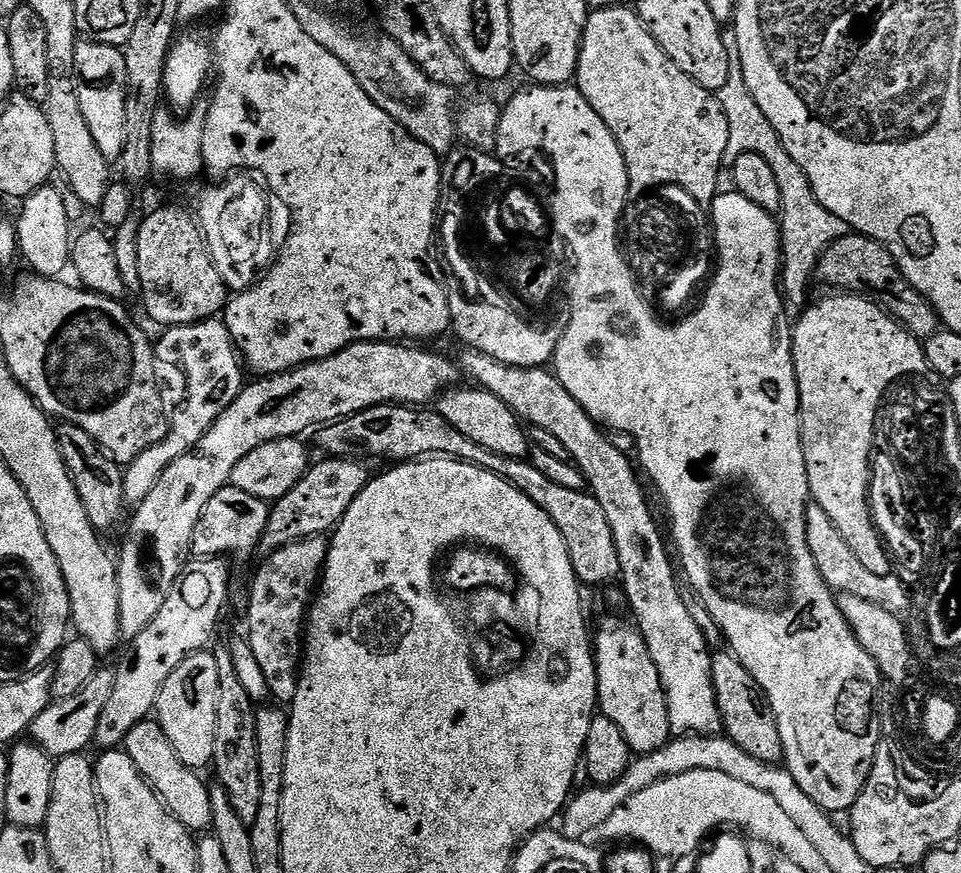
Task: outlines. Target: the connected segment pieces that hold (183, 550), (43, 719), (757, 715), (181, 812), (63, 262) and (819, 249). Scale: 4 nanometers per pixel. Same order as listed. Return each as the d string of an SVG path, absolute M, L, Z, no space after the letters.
M361 340L350 346L346 346L338 354L327 356L321 360L315 360L309 364L299 364L297 368L291 368L289 372L279 372L273 376L265 376L256 378L256 381L245 383L241 388L238 398L234 398L234 402L230 402L230 406L226 406L226 410L222 410L222 414L214 422L214 426L210 426L210 430L206 430L206 434L202 434L202 438L193 448L182 454L180 458L174 458L174 462L170 462L170 466L166 466L166 470L158 478L158 482L154 482L154 486L150 490L150 494L146 494L144 501L135 505L136 512L127 521L128 533L124 536L124 545L120 548L120 556L116 560L116 573L118 574L118 614L120 615L120 635L125 641L138 638L138 634L142 634L142 630L146 630L146 626L154 620L158 610L162 610L162 602L166 602L168 591L174 586L174 582L180 576L180 572L184 565L190 559L192 550L192 539L194 538L194 526L198 526L198 518L202 514L202 510L206 507L206 502L210 502L210 498L214 494L218 494L218 490L222 490L231 481L234 474L234 466L238 466L238 462L242 462L242 458L246 458L246 454L250 454L250 450L258 450L258 446L262 446L266 442L274 442L275 440L291 440L293 438L303 437L303 432L311 433L317 426L325 424L333 424L336 420L341 420L347 416L358 414L367 408L373 408L379 404L399 404L401 406L428 406L439 397L440 393L447 392L449 388L459 385L462 380L462 372L458 367L455 359L447 360L444 356L439 356L436 352L427 352L424 346L409 346L404 342L385 342L383 340Z
M101 667L96 677L86 682L86 686L78 690L78 694L73 694L66 700L53 700L46 710L42 710L42 714L38 714L38 718L34 718L30 729L31 739L53 758L83 753L84 747L95 741L98 717L106 707L110 694L114 694L115 681L115 671L111 667Z
M717 651L712 657L712 681L716 705L724 723L723 735L732 740L734 746L746 750L750 758L758 758L760 762L773 766L779 765L784 758L782 734L778 734L778 722L774 718L768 695L762 686L758 686L758 682L754 682L754 674L742 666L738 657L732 655L731 651L723 651Z
M155 718L140 720L130 734L126 734L122 745L123 752L128 755L130 762L138 766L138 774L156 791L160 801L186 826L193 834L204 834L212 827L213 807L210 802L210 787L197 769L186 766L178 754L174 754L174 746L170 746L170 738L162 730Z
M45 186L34 190L30 195L23 197L20 208L20 217L15 217L14 227L16 229L16 246L19 255L24 256L24 260L29 264L31 271L37 276L45 278L60 278L63 277L63 272L66 273L70 268L72 259L72 242L74 239L74 231L68 225L68 204L64 201L64 196L56 188Z
M722 31L722 42L729 48L730 54L730 78L726 78L726 86L722 86L718 94L730 130L730 138L726 142L726 157L733 161L747 152L758 154L758 158L766 158L770 170L774 170L774 178L778 178L778 190L782 190L782 208L785 213L788 211L786 247L782 252L782 267L778 279L789 313L796 314L805 307L804 291L807 290L808 283L814 280L816 263L820 260L820 255L835 240L849 235L850 229L846 222L842 222L842 218L830 214L830 210L826 210L826 206L818 202L802 166L798 166L798 162L790 158L786 146L782 146L782 138L778 138L778 130L770 126L770 118L766 118L758 102L754 102L754 94L750 94L750 86L746 86L740 55L735 48L735 31Z

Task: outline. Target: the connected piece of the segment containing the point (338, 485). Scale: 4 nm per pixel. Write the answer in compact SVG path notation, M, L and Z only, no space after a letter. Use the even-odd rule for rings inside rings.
M320 458L311 465L304 473L302 479L290 490L290 494L282 494L268 509L268 521L264 537L260 540L259 551L264 554L271 554L282 544L289 544L292 540L305 540L308 536L324 536L331 533L340 519L350 510L354 498L362 494L364 488L369 487L368 468L363 459L360 458Z

